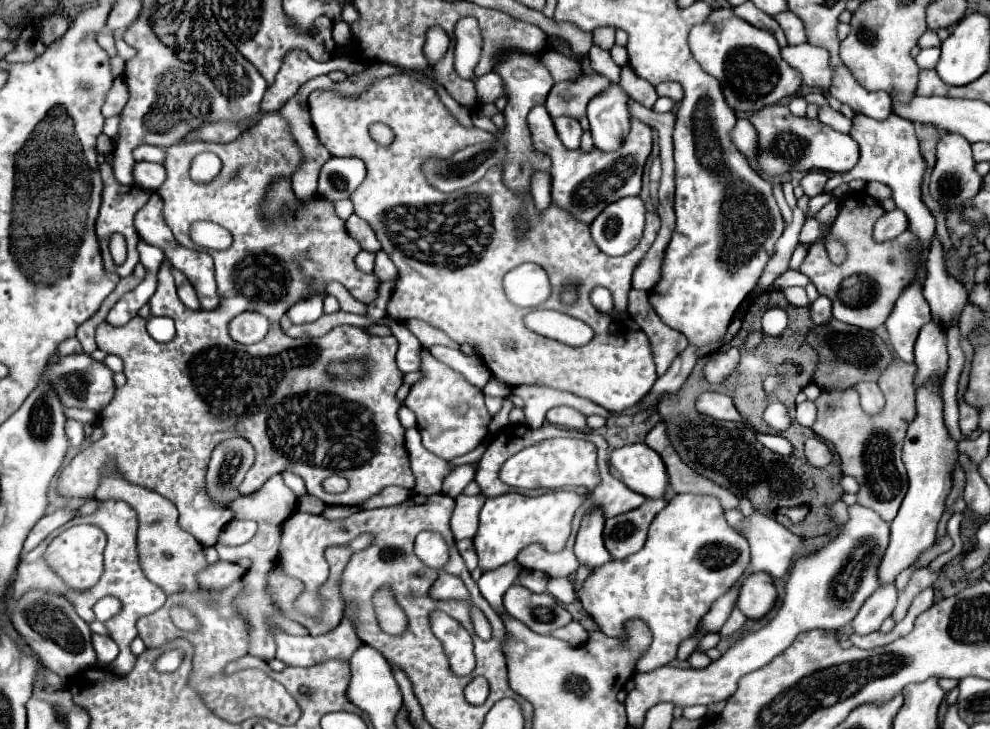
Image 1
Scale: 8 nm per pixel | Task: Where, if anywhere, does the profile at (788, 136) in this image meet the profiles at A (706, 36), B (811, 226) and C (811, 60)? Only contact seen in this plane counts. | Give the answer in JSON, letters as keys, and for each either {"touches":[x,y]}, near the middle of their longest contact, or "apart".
{"A":{"touches":[765,106]},"B":"apart","C":"apart"}

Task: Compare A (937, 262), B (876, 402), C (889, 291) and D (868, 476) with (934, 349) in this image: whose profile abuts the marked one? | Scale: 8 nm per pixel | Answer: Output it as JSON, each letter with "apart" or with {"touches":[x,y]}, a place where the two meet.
{"A":{"touches":[939,323]},"B":"apart","C":"apart","D":{"touches":[914,374]}}

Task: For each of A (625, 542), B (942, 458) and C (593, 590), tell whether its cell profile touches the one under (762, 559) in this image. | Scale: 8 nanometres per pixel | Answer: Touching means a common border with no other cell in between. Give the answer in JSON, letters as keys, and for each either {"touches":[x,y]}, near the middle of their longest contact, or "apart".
{"A":"apart","B":"apart","C":{"touches":[748,546]}}

